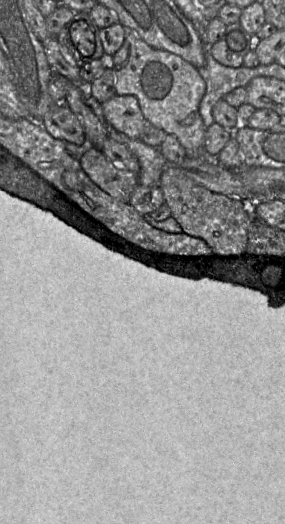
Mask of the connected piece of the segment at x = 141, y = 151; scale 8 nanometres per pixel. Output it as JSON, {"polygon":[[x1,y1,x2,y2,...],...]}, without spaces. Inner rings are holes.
{"polygon":[[107,123,107,134,117,141,125,143,137,157,140,164,139,184,157,186,164,168,168,165,158,148,151,147,140,139,131,139]]}

